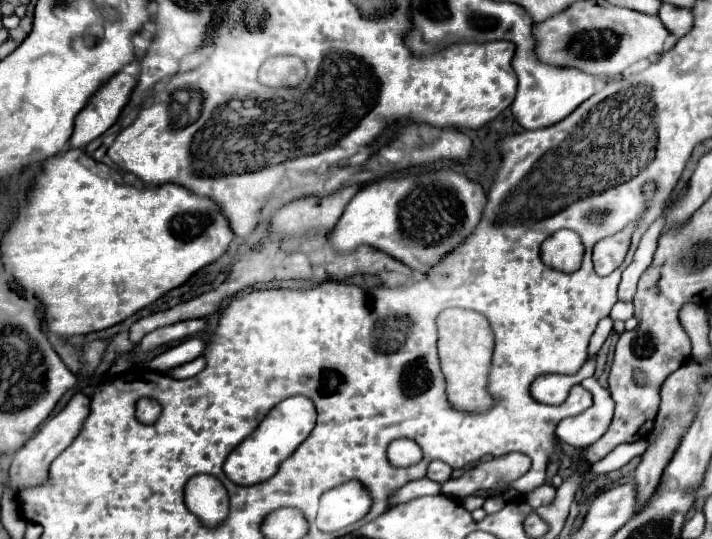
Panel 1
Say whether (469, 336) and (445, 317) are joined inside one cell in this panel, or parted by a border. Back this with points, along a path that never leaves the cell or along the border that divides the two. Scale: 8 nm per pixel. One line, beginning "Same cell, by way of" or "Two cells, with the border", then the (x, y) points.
Same cell, by way of (460, 326)

